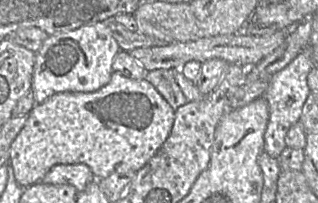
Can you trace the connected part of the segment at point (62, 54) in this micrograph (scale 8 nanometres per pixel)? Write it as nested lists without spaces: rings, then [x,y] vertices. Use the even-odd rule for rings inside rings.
[[[105,22],[86,24],[72,31],[49,35],[35,53],[36,61],[32,78],[32,91],[37,104],[60,92],[94,92],[105,86],[111,79],[112,64],[120,48]]]

